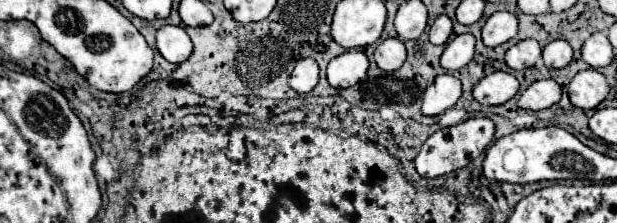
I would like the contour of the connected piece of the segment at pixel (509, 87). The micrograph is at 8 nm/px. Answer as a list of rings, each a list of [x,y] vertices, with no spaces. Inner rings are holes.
[[[493,72],[473,88],[473,98],[485,106],[499,106],[511,100],[517,94],[517,90],[519,82],[515,76],[507,72]]]

